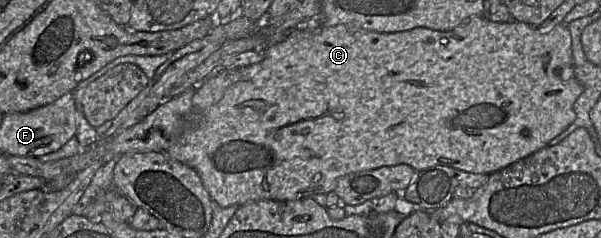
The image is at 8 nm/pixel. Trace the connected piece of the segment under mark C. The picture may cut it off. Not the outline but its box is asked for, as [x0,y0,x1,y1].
[165,16,583,207]

